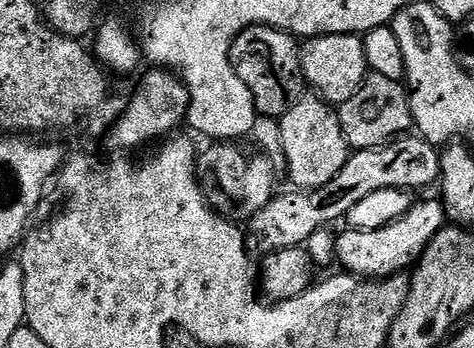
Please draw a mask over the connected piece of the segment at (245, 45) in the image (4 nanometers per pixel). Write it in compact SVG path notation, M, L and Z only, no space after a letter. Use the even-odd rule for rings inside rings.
M253 25L240 36L234 38L230 45L230 63L232 73L246 84L245 92L253 97L254 105L263 118L281 119L283 115L304 95L307 88L306 77L302 74L302 50L293 33L285 33L271 25Z

